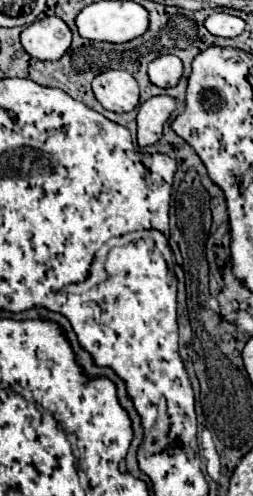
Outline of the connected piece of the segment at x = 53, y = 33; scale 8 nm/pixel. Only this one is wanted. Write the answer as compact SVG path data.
M58 16L32 22L20 34L26 52L38 60L60 60L72 44L72 32Z

